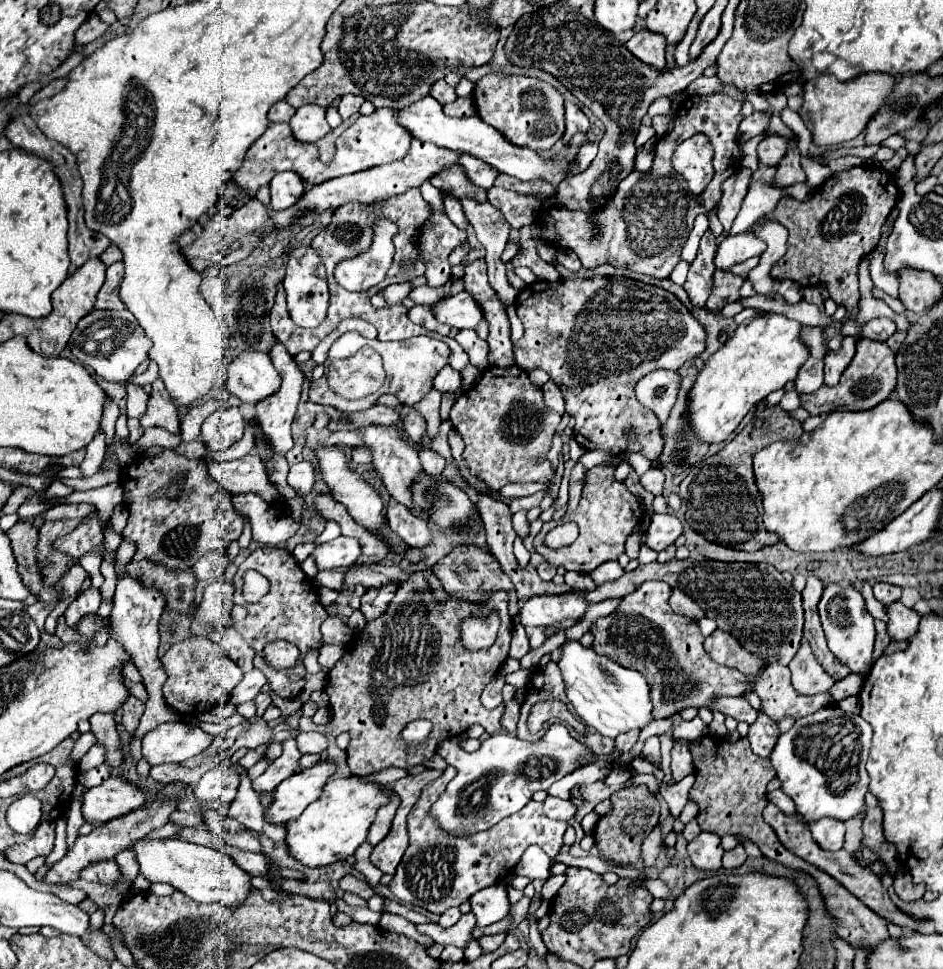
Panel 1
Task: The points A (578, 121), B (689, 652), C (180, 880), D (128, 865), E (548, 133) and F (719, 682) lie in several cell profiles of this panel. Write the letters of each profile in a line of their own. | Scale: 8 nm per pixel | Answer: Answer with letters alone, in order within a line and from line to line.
A
B F
C
D
E

